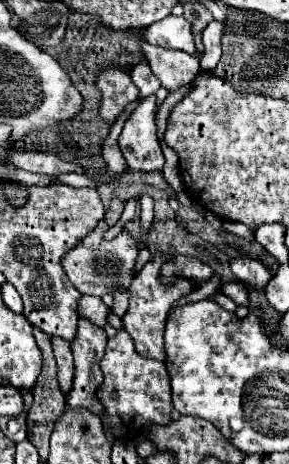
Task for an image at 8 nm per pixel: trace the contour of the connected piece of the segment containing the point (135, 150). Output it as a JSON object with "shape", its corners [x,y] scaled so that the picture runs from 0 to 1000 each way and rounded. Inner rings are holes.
{"shape":[[[536,205],[488,213],[412,291],[412,321],[460,369],[540,369],[564,362],[571,343],[536,295],[536,239]]]}

